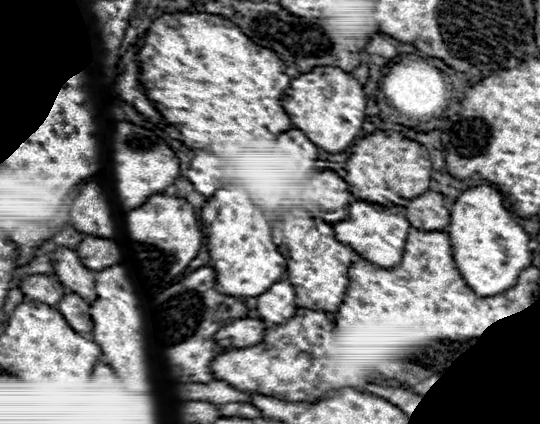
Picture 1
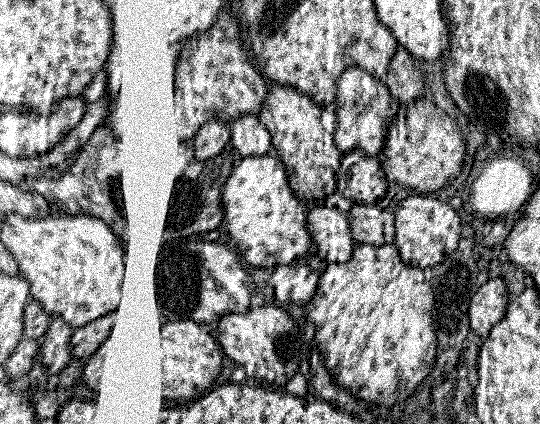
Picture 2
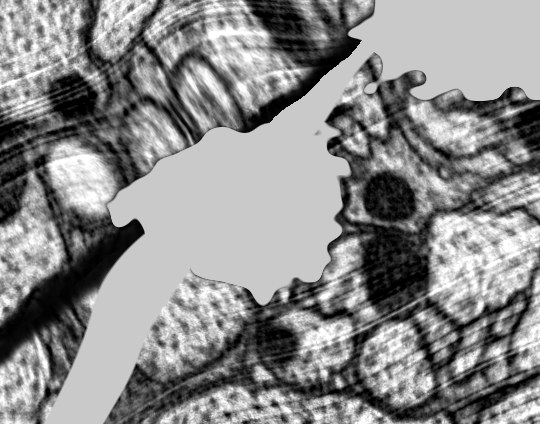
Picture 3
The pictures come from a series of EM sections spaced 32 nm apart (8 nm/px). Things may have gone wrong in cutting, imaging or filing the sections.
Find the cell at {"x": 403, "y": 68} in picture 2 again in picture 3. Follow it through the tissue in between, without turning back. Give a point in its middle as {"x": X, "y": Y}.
{"x": 149, "y": 75}

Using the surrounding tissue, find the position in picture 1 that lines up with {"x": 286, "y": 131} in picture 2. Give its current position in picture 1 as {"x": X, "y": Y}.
{"x": 308, "y": 279}

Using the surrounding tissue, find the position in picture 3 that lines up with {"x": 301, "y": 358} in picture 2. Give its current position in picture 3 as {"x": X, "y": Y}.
{"x": 259, "y": 350}

